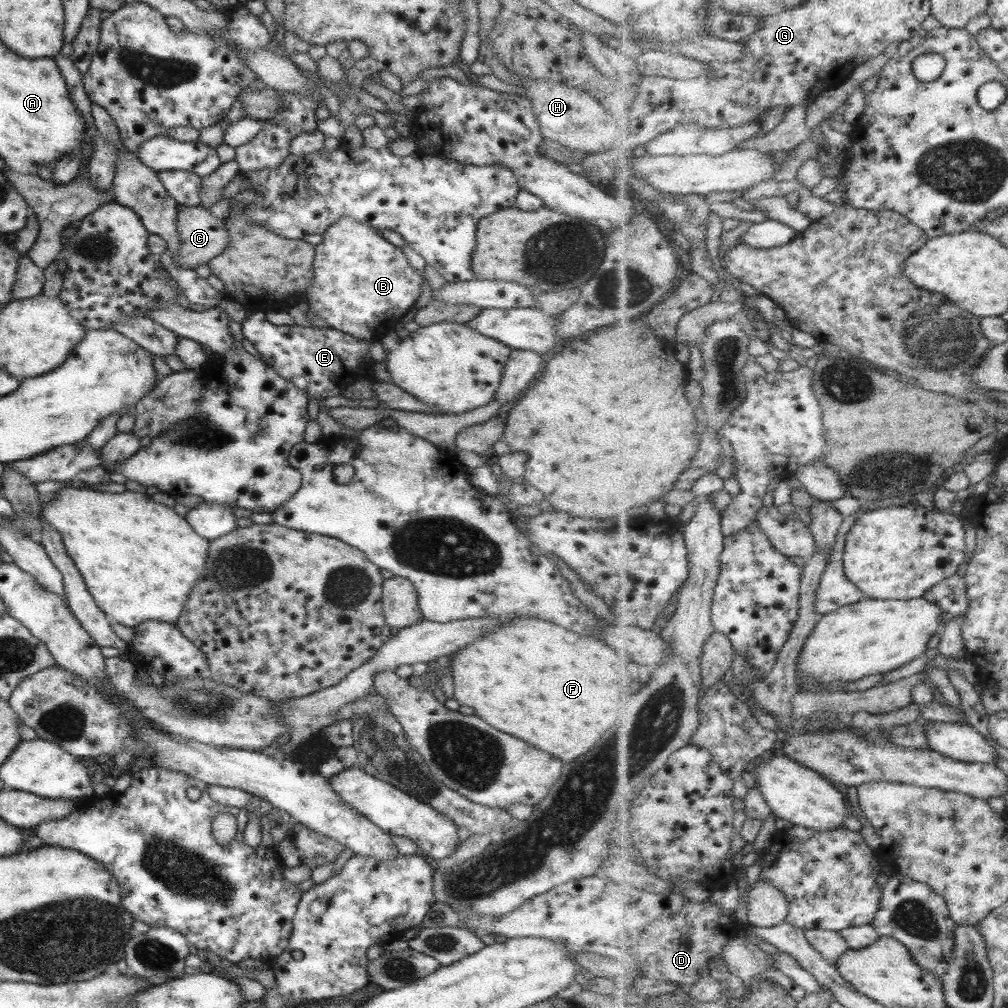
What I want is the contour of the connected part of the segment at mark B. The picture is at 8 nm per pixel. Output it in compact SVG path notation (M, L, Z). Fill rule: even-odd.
M341 216L331 223L321 234L321 242L314 245L312 260L313 282L305 294L306 318L322 318L329 328L359 340L371 342L398 328L402 316L413 307L421 294L423 277L407 263L399 247L385 241L381 235L367 224L355 222L349 216Z

